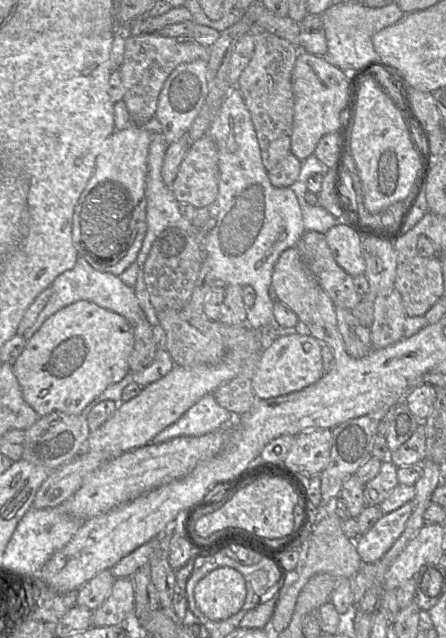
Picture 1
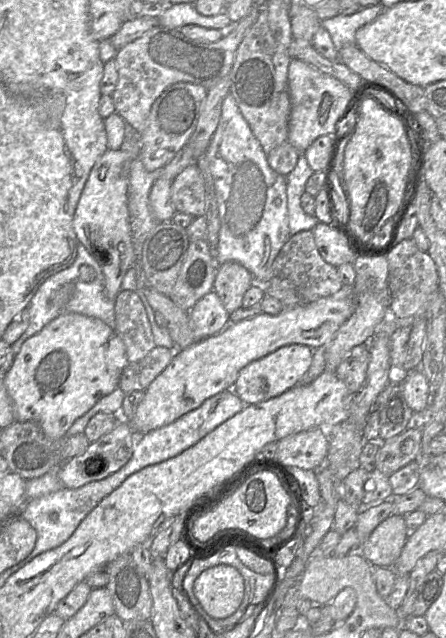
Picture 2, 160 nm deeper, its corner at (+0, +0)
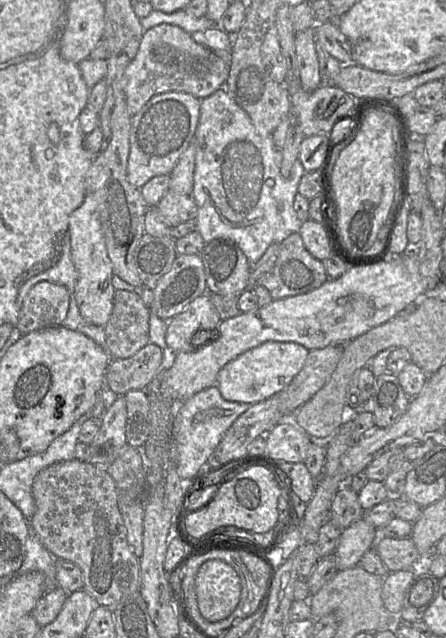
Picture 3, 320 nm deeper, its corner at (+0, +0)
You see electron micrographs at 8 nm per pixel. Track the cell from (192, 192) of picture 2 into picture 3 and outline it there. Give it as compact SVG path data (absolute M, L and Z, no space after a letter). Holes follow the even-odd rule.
M168 190L155 206L160 219L169 227L195 220L198 207L191 195L181 195Z

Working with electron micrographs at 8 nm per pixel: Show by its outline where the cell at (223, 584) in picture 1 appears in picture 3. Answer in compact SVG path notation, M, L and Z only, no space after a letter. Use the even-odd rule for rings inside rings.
M208 560L201 565L195 579L199 611L209 622L227 619L237 608L241 580L236 570L221 560Z

